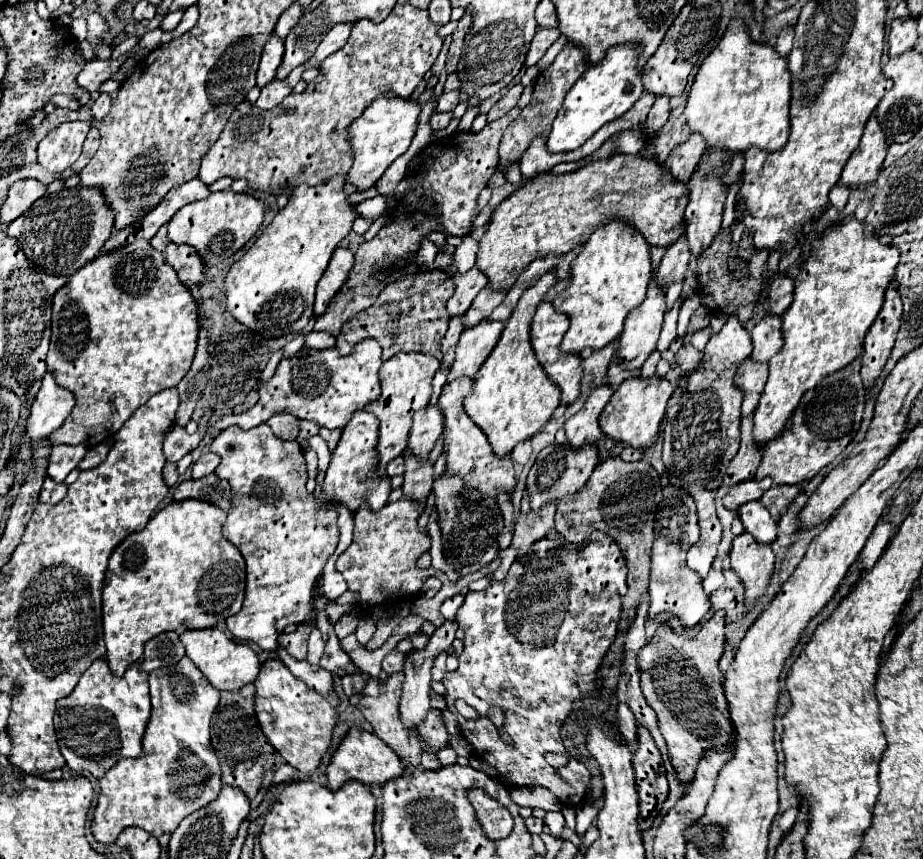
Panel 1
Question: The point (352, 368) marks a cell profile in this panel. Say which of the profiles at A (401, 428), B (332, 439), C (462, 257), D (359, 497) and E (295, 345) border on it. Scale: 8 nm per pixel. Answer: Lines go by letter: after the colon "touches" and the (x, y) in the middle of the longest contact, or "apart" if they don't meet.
A: touches (380, 386)
B: touches (330, 428)
C: apart
D: touches (352, 416)
E: touches (293, 355)

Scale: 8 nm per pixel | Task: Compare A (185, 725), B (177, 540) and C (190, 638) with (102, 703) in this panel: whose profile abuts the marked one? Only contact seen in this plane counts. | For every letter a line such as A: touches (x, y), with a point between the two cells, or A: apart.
A: touches (143, 733)
B: touches (113, 672)
C: apart

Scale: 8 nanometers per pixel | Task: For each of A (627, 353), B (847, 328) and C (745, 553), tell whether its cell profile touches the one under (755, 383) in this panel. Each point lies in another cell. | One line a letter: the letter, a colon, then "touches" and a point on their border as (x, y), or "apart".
A: apart
B: touches (766, 378)
C: apart

